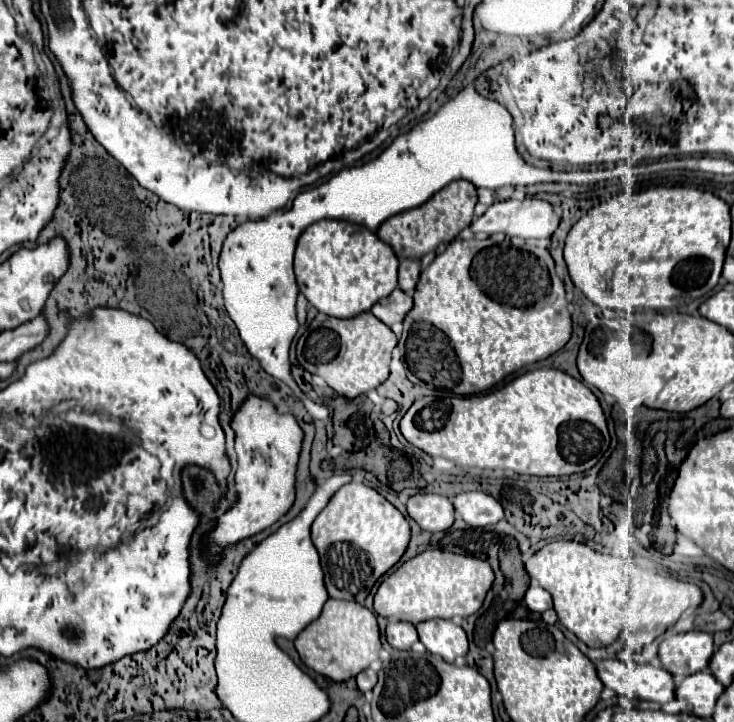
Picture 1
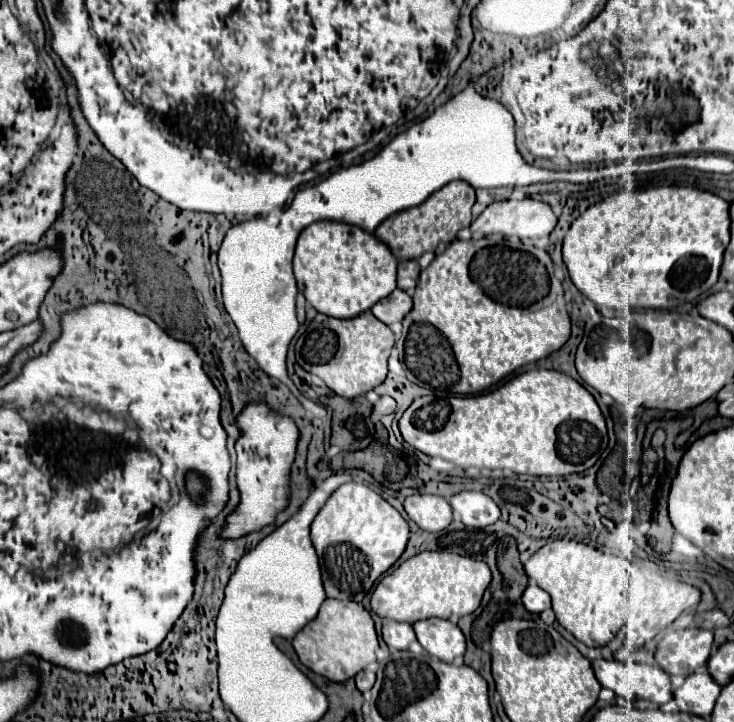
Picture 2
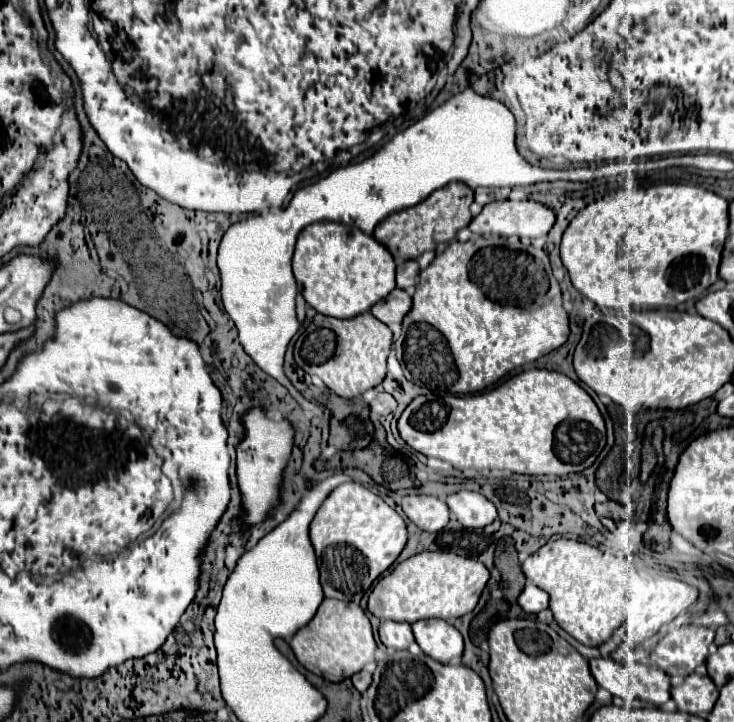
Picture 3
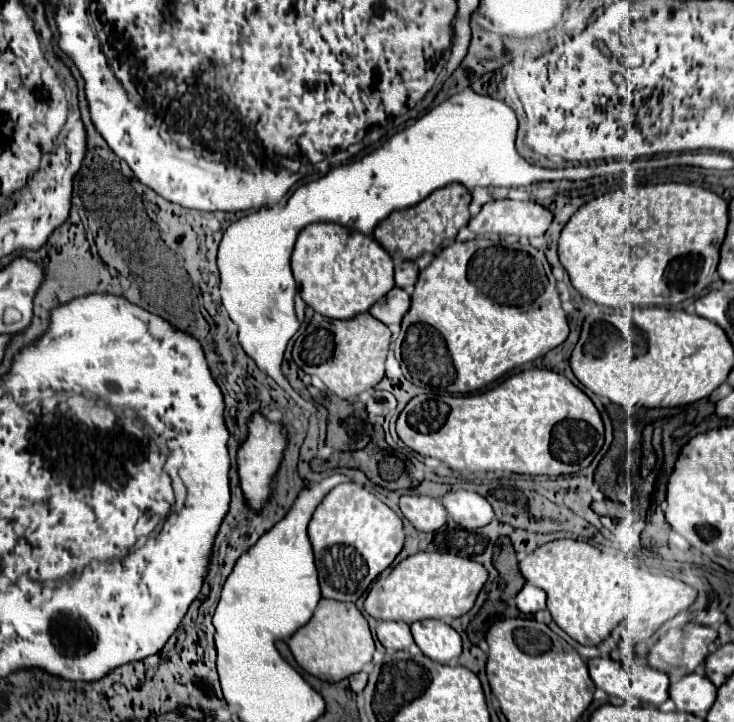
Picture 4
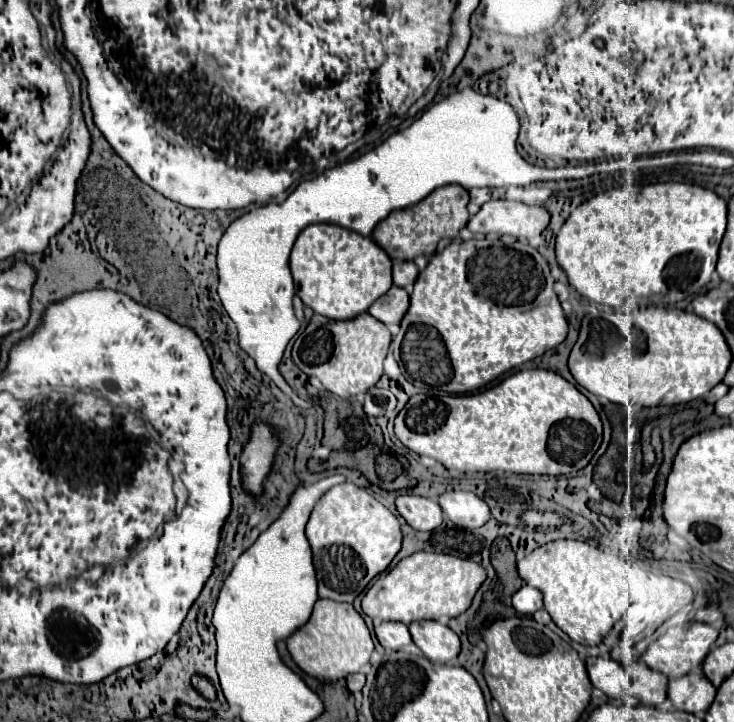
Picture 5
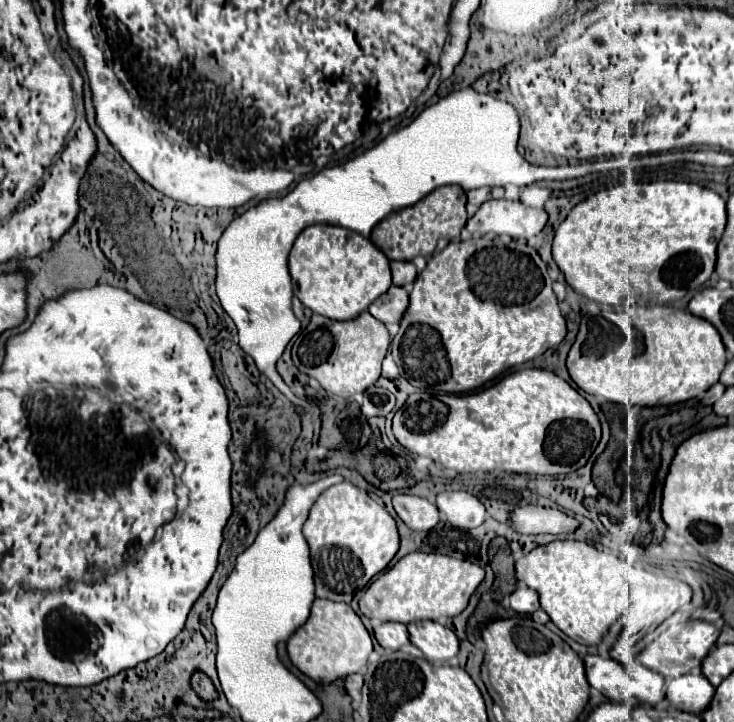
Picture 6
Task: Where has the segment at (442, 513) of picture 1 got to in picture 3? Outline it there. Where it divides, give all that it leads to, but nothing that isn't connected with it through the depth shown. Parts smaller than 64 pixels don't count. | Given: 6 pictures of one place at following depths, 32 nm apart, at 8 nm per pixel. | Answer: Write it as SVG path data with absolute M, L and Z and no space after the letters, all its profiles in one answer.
M406 496L402 500L402 510L420 530L426 532L440 532L450 522L448 504L436 496Z

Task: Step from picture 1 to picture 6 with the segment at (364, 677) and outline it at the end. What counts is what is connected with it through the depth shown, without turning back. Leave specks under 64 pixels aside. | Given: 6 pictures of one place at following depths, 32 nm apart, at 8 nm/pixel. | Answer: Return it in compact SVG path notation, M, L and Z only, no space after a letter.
M350 674L350 676L346 678L344 686L346 686L348 694L350 694L354 700L358 700L360 690L362 690L362 686L364 686L364 676L362 676L362 674Z

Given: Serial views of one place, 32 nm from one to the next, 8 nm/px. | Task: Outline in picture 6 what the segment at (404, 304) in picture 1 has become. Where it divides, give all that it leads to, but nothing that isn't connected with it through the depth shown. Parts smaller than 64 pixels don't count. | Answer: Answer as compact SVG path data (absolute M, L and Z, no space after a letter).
M390 286L390 290L380 298L376 298L368 310L376 320L384 324L398 324L406 308L408 308L408 292L400 286Z

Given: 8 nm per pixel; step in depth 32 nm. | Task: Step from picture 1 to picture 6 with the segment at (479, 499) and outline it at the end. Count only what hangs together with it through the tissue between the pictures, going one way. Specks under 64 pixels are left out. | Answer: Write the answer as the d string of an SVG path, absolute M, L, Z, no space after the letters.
M442 492L438 494L436 502L438 510L456 528L478 528L488 518L486 506L470 492Z

